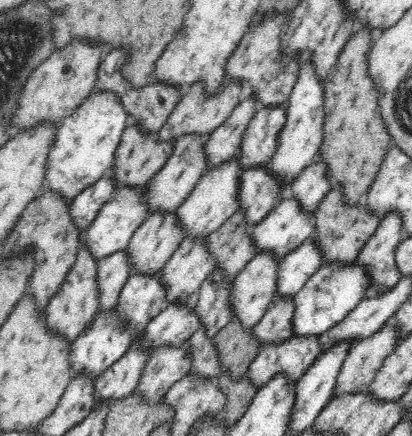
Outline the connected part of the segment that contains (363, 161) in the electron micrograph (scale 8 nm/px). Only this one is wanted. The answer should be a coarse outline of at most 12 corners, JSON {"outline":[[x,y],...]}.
{"outline":[[359,25],[325,85],[321,155],[361,203],[393,145]]}

